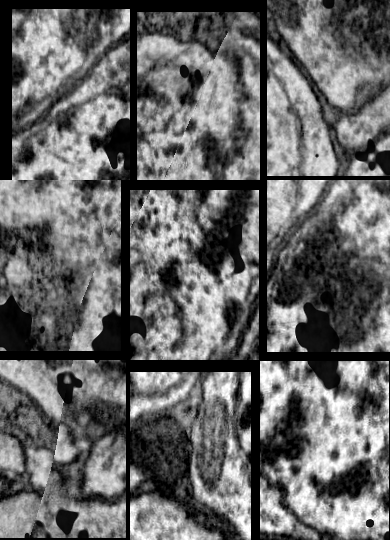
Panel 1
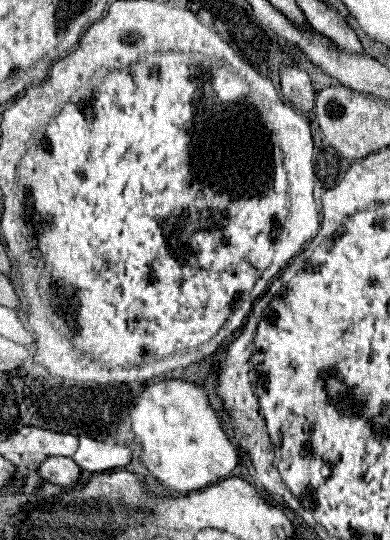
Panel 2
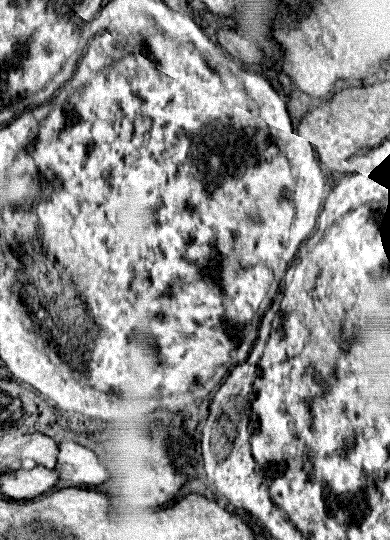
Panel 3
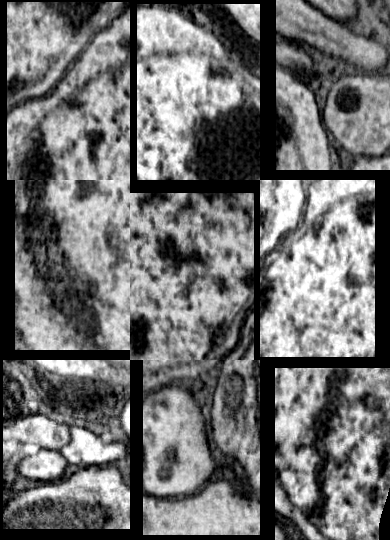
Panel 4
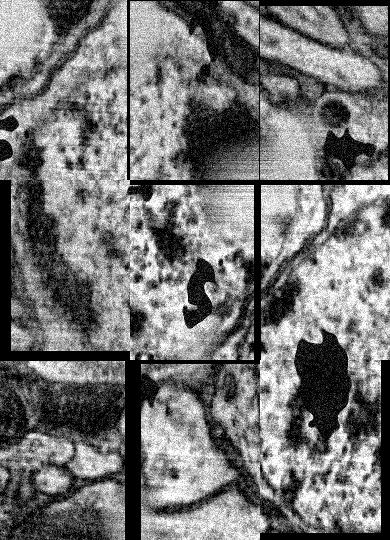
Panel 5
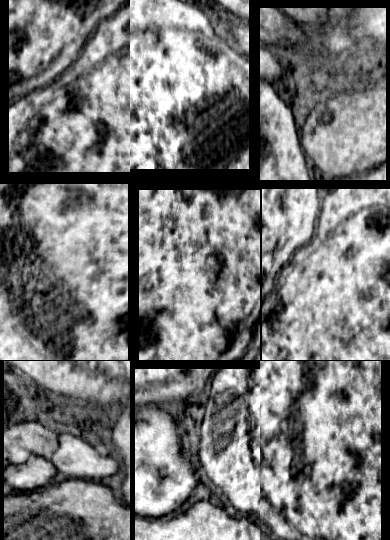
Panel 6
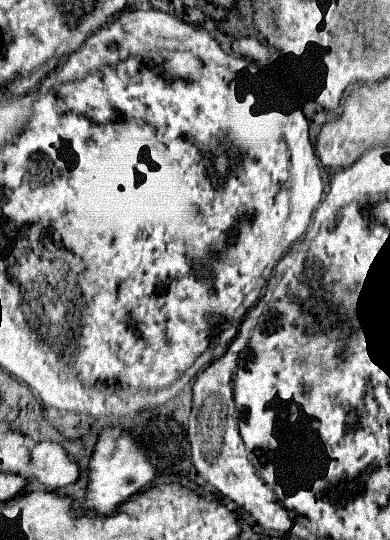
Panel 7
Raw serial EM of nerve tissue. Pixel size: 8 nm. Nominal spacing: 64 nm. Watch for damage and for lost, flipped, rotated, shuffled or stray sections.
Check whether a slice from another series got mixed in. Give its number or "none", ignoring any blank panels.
none

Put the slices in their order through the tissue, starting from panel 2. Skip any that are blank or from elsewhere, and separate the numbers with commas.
2, 5, 4, 6, 3, 7, 1

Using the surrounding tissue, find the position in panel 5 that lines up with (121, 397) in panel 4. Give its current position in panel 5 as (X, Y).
(113, 407)

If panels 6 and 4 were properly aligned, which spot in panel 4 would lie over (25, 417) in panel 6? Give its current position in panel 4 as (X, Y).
(29, 409)

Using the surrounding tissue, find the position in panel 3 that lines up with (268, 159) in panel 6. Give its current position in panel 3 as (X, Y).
(277, 157)

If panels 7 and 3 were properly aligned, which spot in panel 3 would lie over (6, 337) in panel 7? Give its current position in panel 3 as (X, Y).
(20, 355)

